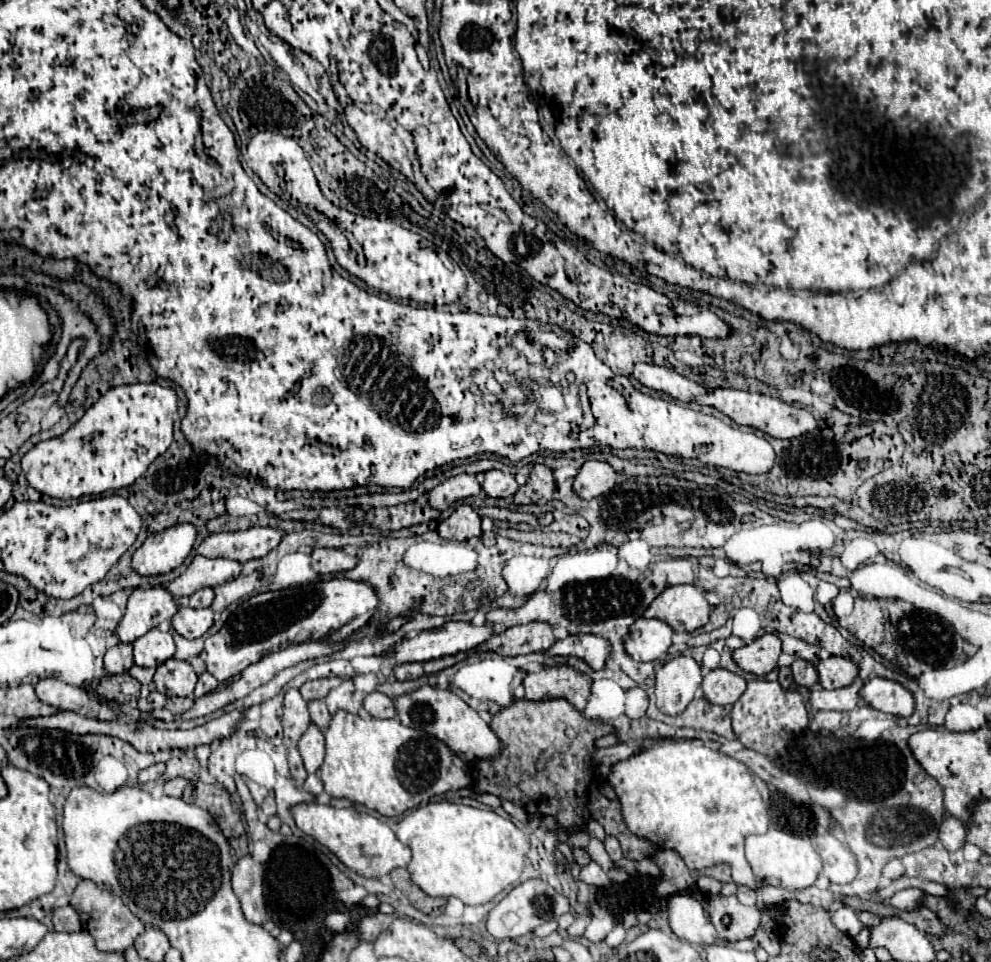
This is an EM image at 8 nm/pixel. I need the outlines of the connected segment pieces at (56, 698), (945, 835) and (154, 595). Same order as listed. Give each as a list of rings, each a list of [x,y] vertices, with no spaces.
[[[55,677],[41,679],[35,685],[35,693],[43,703],[57,707],[61,711],[75,711],[79,715],[103,719],[103,721],[111,721],[117,715],[111,707],[93,699],[85,689],[75,687],[75,685],[67,685]]]
[[[947,815],[943,825],[939,827],[939,841],[947,851],[957,851],[965,845],[965,827],[953,815]]]
[[[165,587],[135,589],[127,601],[125,615],[117,625],[117,637],[121,643],[133,643],[161,621],[169,621],[177,611],[177,601]]]

